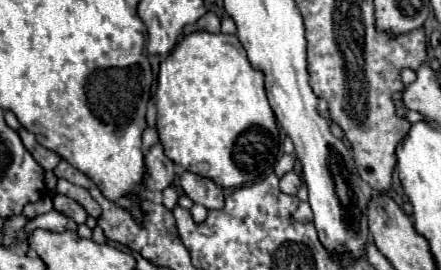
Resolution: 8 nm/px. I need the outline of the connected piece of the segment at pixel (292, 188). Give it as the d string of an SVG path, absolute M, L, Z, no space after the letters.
M289 171L281 177L281 191L283 193L289 193L289 195L295 195L301 187L301 177L295 173L295 171Z

